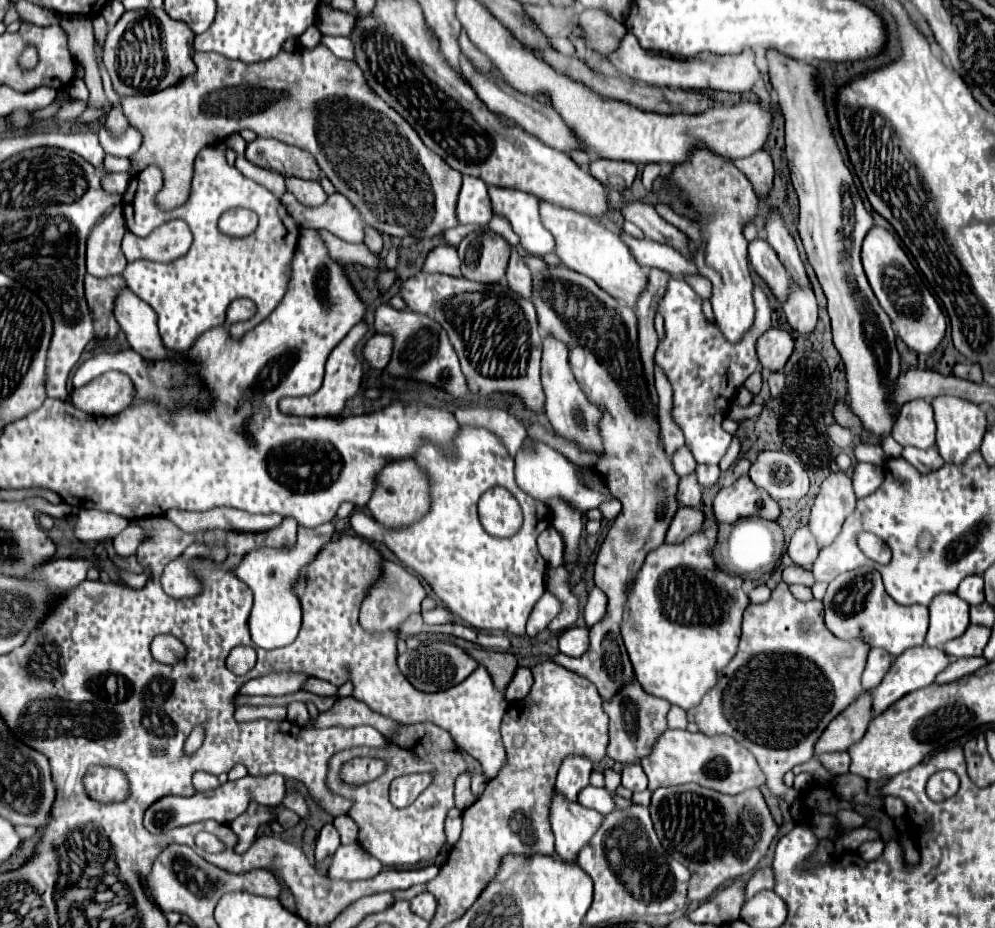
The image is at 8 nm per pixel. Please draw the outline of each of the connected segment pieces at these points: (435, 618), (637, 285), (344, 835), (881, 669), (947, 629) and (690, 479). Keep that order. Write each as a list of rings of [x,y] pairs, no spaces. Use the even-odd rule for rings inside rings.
[[[438,606],[438,608],[432,608],[428,612],[422,612],[422,618],[426,624],[446,624],[446,622],[452,622],[452,612],[444,606]]]
[[[540,202],[540,220],[544,228],[552,232],[556,240],[554,254],[560,258],[564,266],[592,278],[604,292],[624,302],[628,308],[636,306],[640,294],[646,290],[648,276],[646,276],[644,266],[636,262],[628,246],[622,242],[622,238],[614,230],[608,230],[604,224],[596,222],[590,216],[578,214],[568,208],[554,206],[550,202]],[[628,252],[630,252],[630,260],[618,260],[620,256],[626,256]]]
[[[338,816],[338,818],[334,818],[334,826],[336,826],[336,830],[340,832],[342,844],[356,842],[358,828],[356,828],[356,824],[354,824],[354,822],[352,822],[348,816]]]
[[[872,648],[868,654],[866,670],[862,674],[862,688],[872,690],[880,680],[886,676],[888,668],[892,664],[892,654],[888,654],[884,648]]]
[[[942,592],[934,596],[930,608],[930,628],[926,634],[928,646],[942,646],[944,642],[964,634],[970,624],[970,606],[956,592]]]
[[[690,474],[680,480],[676,500],[680,506],[690,506],[690,508],[700,506],[700,484],[696,480],[696,474]]]

